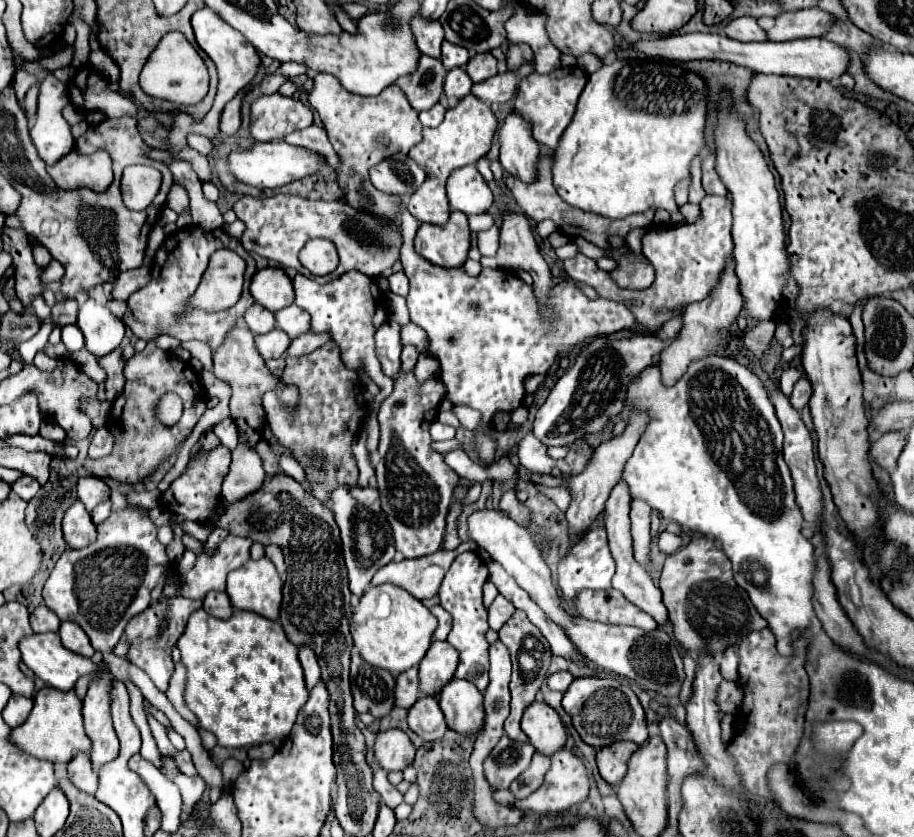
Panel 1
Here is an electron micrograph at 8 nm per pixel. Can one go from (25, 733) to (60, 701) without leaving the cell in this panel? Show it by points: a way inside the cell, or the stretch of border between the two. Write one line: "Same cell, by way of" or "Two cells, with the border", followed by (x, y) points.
Same cell, by way of (32, 733)

